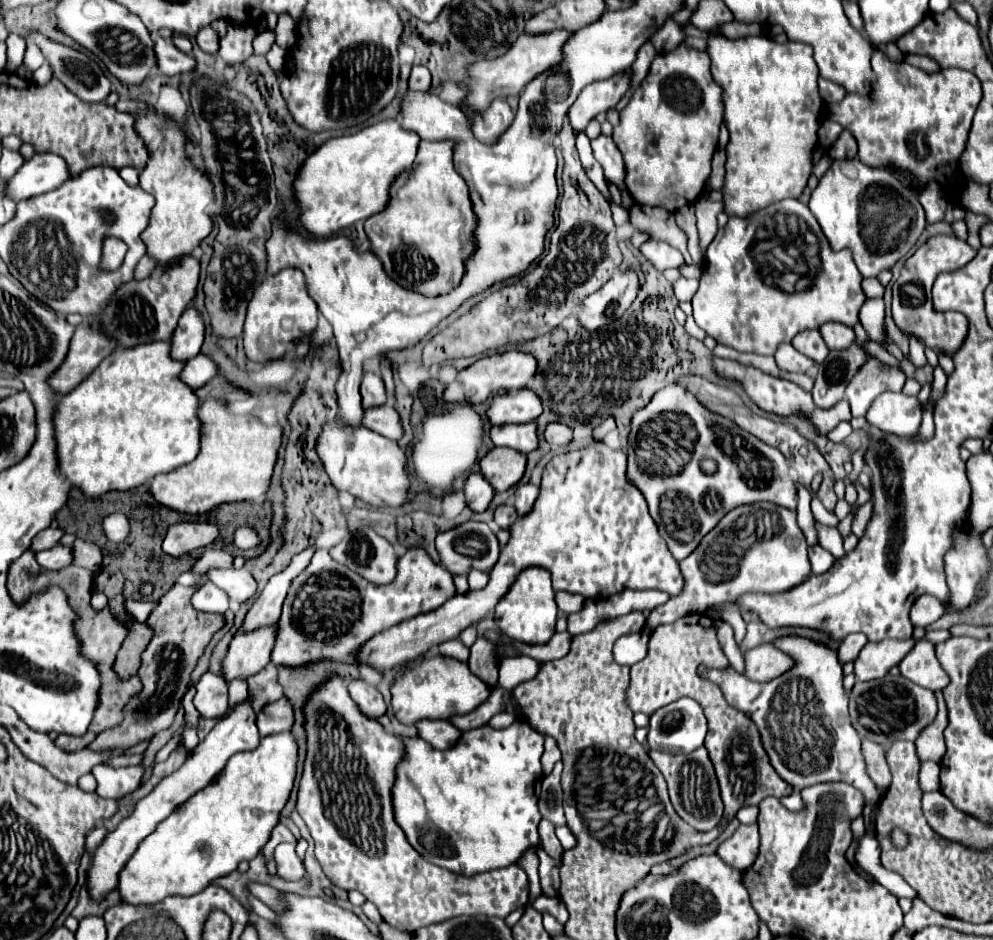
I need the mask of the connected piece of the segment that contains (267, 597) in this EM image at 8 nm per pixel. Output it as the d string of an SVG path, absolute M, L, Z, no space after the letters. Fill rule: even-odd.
M314 547L298 553L284 571L270 577L268 585L264 587L260 597L254 601L254 605L246 613L244 623L236 631L236 635L238 633L248 633L248 631L254 631L254 629L260 629L260 627L274 625L280 619L280 609L282 609L282 601L288 593L288 585L300 571L304 571L304 567L308 565L312 553L314 553Z

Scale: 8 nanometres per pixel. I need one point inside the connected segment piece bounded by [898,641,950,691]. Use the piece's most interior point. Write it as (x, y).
(921, 666)

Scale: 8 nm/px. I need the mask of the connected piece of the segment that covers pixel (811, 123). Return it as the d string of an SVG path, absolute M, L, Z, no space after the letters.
M710 33L706 51L712 61L712 77L724 89L724 119L730 131L730 141L726 145L726 183L722 187L724 213L748 217L748 213L776 201L788 197L798 199L812 173L810 155L816 147L820 119L824 117L824 103L816 89L818 67L812 59L812 49L796 41L776 43L766 35L728 39L720 33Z

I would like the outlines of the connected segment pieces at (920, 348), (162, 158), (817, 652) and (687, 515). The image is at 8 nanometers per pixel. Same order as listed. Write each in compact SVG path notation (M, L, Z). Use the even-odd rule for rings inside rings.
M910 335L910 353L908 353L908 357L912 359L912 363L914 363L916 367L922 367L922 365L926 363L924 343L922 343L918 337L914 337L914 335Z
M120 97L116 109L136 115L136 131L144 137L144 143L150 149L148 165L140 171L140 187L156 199L156 205L152 209L150 223L140 239L146 245L146 255L156 265L170 265L176 259L190 255L190 251L198 247L200 241L212 231L212 219L206 213L208 205L212 203L212 183L188 161L184 135L176 127L176 123L156 115L142 101Z
M798 635L778 637L772 645L794 659L794 665L772 681L750 681L731 666L726 669L699 667L698 673L720 685L728 705L746 713L754 721L772 767L794 789L824 781L844 781L862 791L864 809L868 809L868 805L876 805L880 801L880 791L872 785L872 779L864 769L860 737L850 725L848 691L842 685L844 665L838 659L838 651L820 641Z
M668 385L660 389L646 407L642 407L632 419L632 437L628 447L628 477L632 483L644 493L650 515L656 521L660 535L668 543L670 551L676 559L688 557L702 541L702 537L716 527L716 523L732 509L756 501L770 501L788 509L796 509L796 483L792 493L792 477L788 473L786 457L776 449L766 445L764 441L752 437L744 429L732 425L732 421L724 417L716 417L716 413L708 413L682 385ZM712 461L714 471L704 473L702 463Z

